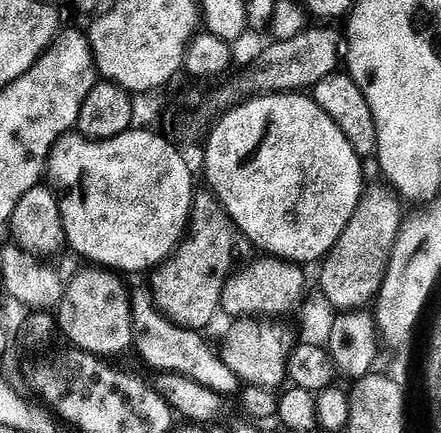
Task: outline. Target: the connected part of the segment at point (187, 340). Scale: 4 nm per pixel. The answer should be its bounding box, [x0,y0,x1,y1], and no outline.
[131,288,242,395]

